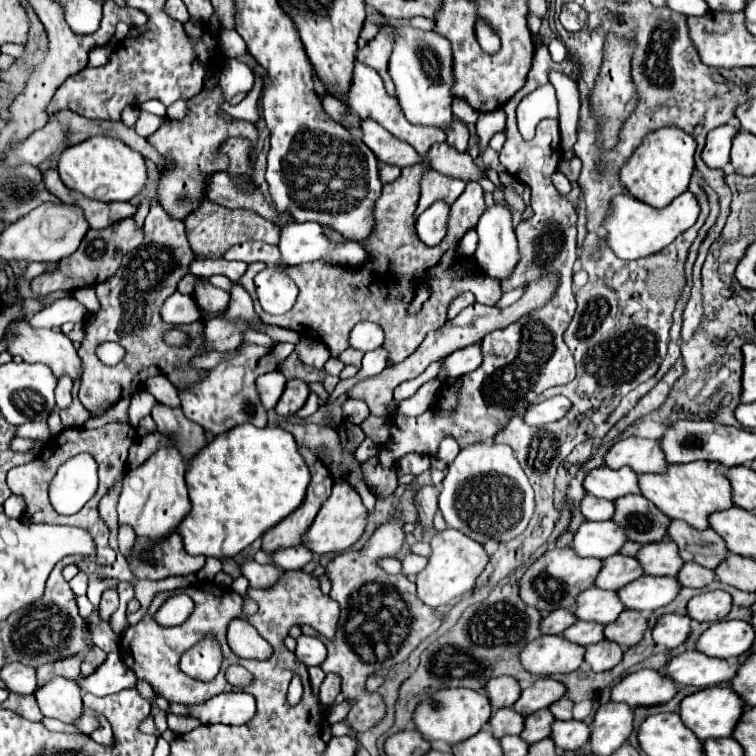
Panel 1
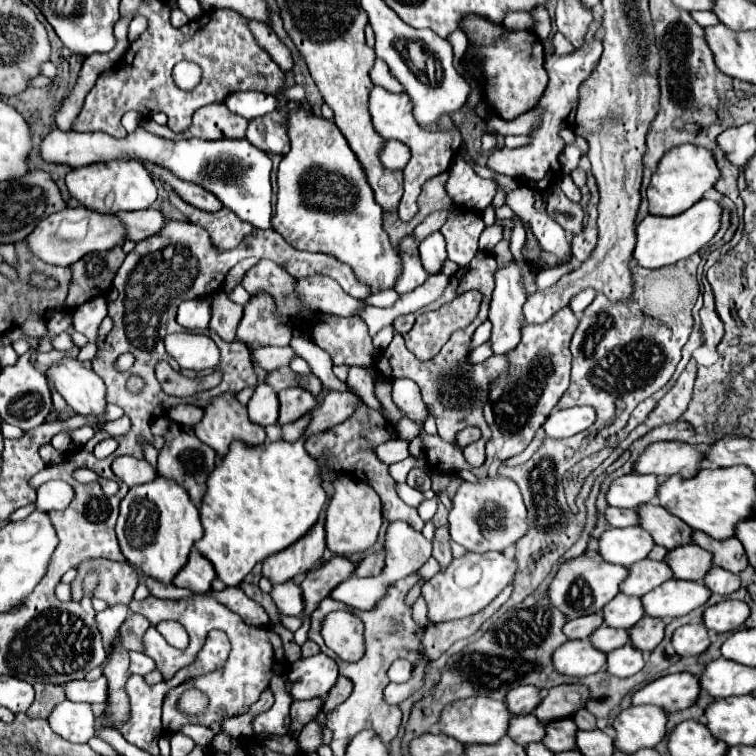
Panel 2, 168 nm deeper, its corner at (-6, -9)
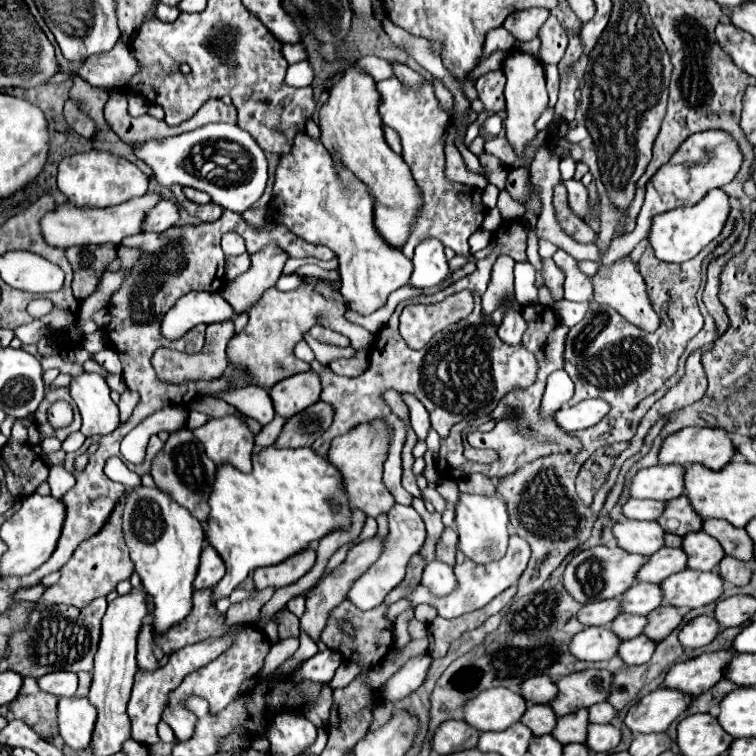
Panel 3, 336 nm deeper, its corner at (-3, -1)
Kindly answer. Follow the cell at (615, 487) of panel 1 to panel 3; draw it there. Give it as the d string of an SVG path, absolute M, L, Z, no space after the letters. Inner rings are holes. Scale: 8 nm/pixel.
M656 465L636 473L630 485L630 495L636 499L670 501L684 493L684 467L682 465Z

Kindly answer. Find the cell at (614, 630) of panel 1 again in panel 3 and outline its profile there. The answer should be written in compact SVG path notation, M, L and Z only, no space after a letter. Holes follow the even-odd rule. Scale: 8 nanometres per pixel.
M658 607L648 615L648 625L644 629L644 635L652 641L660 643L666 639L678 625L682 623L682 615L676 607Z

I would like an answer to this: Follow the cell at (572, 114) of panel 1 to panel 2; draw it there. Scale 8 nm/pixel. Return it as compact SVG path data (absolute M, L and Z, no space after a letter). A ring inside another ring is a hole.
M569 143L565 149L563 149L563 155L559 157L561 159L561 167L563 167L563 173L569 173L571 169L575 169L579 165L579 157L581 157L581 149L577 147L577 143Z

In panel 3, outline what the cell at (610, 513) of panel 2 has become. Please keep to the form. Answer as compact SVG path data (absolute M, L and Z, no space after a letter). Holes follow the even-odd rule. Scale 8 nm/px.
M628 499L624 505L624 515L628 519L642 519L642 521L654 521L662 515L664 511L662 501L652 501L652 499Z

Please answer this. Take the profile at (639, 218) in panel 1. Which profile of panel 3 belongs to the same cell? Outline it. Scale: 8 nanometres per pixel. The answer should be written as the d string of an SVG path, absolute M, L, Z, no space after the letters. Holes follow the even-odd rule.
M716 189L716 191L710 191L696 207L684 207L684 209L680 207L680 209L672 209L662 215L656 215L648 239L660 261L684 263L696 257L710 241L714 241L722 233L728 215L730 215L728 195L722 189Z

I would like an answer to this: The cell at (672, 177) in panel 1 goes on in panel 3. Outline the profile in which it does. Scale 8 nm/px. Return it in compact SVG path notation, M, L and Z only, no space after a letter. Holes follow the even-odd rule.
M702 131L696 135L690 135L680 147L678 151L672 155L672 159L660 167L660 171L648 181L646 185L646 201L642 205L642 211L638 215L638 223L636 229L628 235L628 237L619 237L614 239L608 250L601 253L600 265L610 265L618 259L622 259L622 255L630 255L632 249L648 237L650 227L652 227L652 217L678 209L678 207L688 207L688 205L696 205L700 203L700 199L704 199L704 195L712 189L724 187L728 185L740 171L744 161L744 155L736 143L736 139L732 139L732 135L728 131Z

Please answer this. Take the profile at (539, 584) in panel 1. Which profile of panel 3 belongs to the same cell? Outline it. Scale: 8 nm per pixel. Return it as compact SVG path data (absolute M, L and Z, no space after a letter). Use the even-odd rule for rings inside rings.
M592 547L586 551L580 551L566 567L564 571L564 587L568 587L568 593L580 601L580 603L592 603L602 599L620 597L624 591L628 591L636 583L638 569L648 561L644 555L628 553L620 547Z

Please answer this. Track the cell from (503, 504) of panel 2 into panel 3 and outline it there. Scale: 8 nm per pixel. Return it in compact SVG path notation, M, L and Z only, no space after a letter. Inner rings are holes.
M462 493L460 501L456 505L456 527L458 527L458 537L460 537L460 551L472 559L474 563L492 563L504 557L508 549L508 511L504 499L498 497L484 497L484 495L468 495Z

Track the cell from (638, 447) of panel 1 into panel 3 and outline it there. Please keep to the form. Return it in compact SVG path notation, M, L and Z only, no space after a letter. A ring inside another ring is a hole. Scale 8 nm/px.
M684 427L668 435L660 449L662 463L700 463L712 471L720 471L734 455L736 447L722 427Z

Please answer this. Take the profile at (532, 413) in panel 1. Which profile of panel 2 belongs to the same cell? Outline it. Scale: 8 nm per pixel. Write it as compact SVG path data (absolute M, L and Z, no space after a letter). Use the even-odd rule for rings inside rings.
M591 407L555 409L543 423L543 429L547 437L571 437L587 429L593 421L595 421L595 411Z

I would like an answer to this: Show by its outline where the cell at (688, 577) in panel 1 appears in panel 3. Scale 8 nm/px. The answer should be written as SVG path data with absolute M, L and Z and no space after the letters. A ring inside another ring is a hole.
M728 555L718 563L718 573L722 575L724 581L738 585L738 587L750 583L750 579L752 579L752 571L748 569L748 563L728 557Z

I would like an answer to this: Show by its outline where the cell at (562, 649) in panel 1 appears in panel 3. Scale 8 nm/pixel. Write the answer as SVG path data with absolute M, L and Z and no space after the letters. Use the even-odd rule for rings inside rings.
M586 627L572 639L570 651L582 661L606 661L618 653L620 643L622 639L610 627Z

